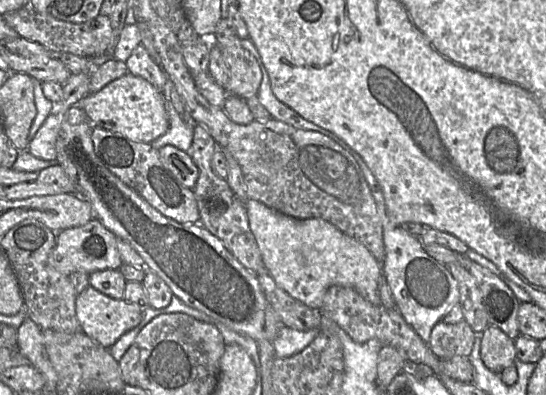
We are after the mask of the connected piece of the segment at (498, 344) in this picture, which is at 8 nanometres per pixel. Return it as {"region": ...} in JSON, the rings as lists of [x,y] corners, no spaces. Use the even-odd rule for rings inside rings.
{"region":[[[489,325],[482,333],[481,359],[489,370],[501,374],[507,367],[515,365],[514,340],[499,328]]]}

